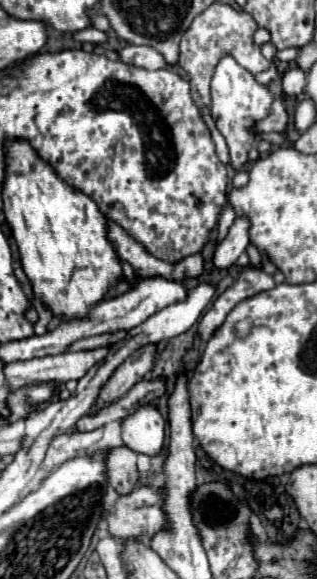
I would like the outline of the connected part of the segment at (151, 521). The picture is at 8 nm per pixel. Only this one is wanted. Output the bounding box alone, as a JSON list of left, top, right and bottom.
[107,485,165,537]

